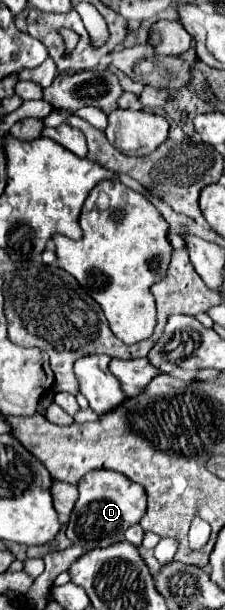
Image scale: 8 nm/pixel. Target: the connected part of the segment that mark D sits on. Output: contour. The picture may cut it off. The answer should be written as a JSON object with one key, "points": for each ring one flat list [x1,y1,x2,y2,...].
{"points":[[92,470,78,484,78,502,70,514,70,522,66,526,66,536,80,544,82,548,104,548,124,540,124,532,138,524,142,514,146,512,146,492,142,486,122,478,122,474,114,474,108,470]]}

